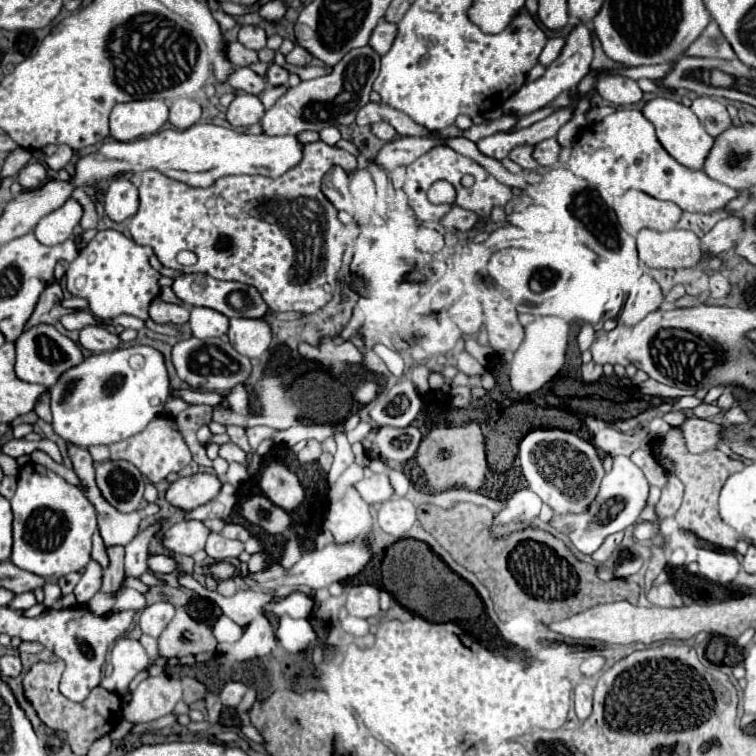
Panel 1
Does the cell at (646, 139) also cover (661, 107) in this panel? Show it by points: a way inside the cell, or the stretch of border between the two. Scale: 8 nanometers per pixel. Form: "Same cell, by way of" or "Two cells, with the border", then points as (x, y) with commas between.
Two cells, with the border (643, 113), (655, 126), (659, 143), (663, 145), (665, 151), (673, 159), (676, 159), (681, 165), (693, 171), (704, 170)

